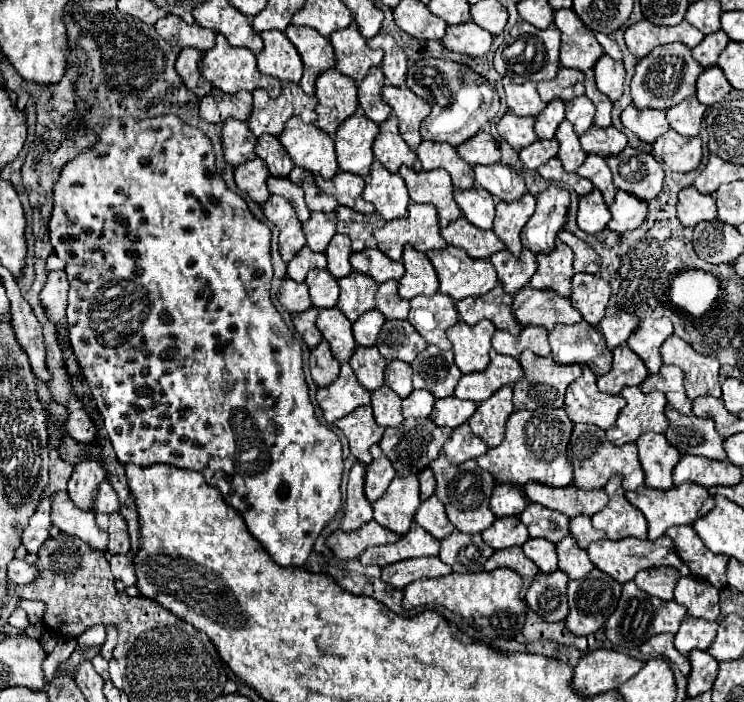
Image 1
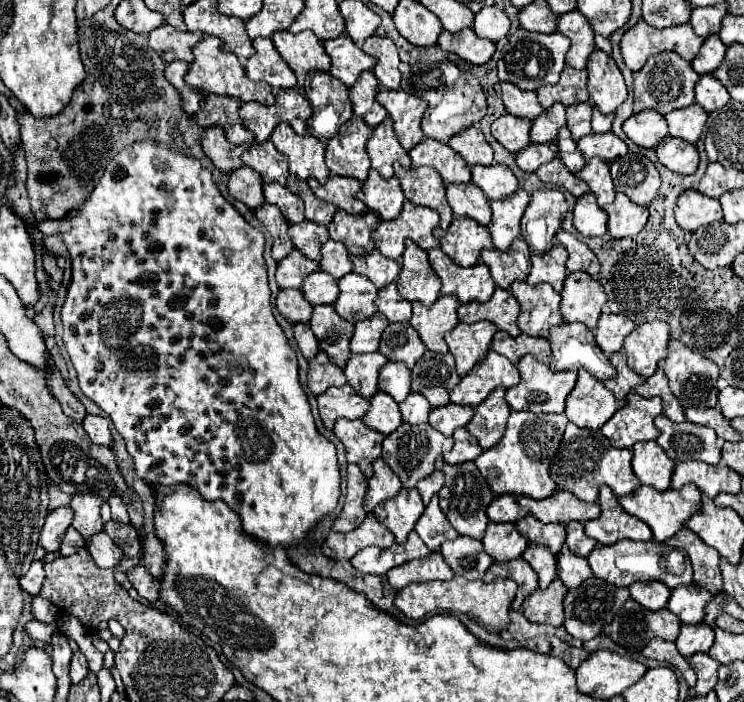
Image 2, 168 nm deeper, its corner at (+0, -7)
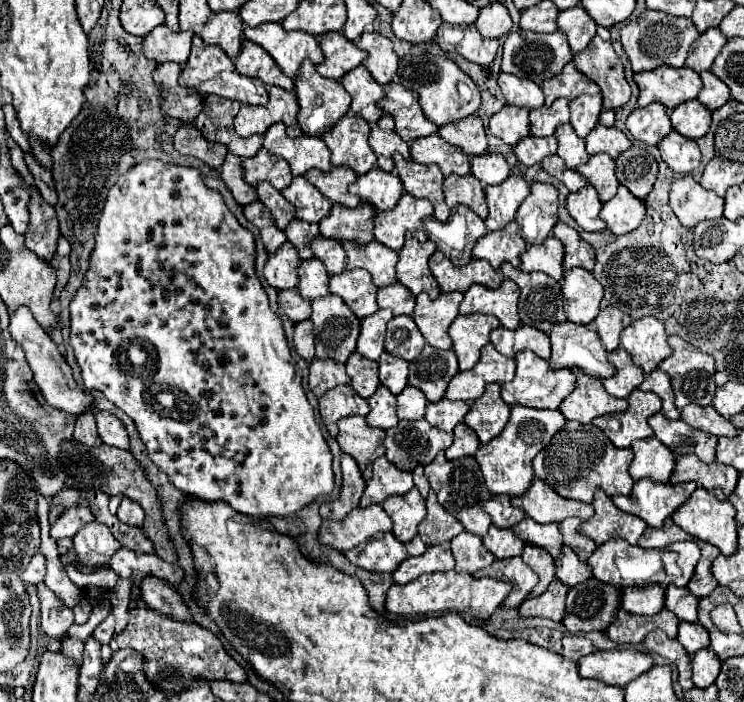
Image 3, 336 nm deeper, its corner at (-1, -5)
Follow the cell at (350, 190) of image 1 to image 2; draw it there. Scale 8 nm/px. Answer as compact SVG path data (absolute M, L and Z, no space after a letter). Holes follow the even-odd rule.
M332 175L324 185L320 185L318 181L314 181L312 177L308 179L310 189L314 191L316 197L336 205L338 209L352 213L352 215L362 215L368 211L368 207L356 199L356 193L362 189L362 183L352 179L352 177L340 177L340 175Z

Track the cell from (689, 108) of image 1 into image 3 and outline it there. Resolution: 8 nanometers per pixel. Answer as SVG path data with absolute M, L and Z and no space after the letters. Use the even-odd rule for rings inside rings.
M697 99L685 101L671 111L673 129L687 139L699 139L709 131L711 111Z

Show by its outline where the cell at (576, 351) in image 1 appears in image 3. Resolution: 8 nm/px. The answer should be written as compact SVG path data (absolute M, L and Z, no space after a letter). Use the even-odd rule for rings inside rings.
M555 323L551 329L551 359L549 365L553 369L561 367L579 367L585 375L605 379L615 373L611 363L607 361L607 351L597 335L597 331L589 325L579 323Z

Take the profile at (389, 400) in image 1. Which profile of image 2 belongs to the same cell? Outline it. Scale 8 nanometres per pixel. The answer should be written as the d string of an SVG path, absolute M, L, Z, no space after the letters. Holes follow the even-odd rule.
M378 391L370 399L370 411L362 417L362 421L370 429L376 429L376 431L380 431L384 435L390 435L392 431L396 431L400 427L402 413L398 409L398 403L390 395Z

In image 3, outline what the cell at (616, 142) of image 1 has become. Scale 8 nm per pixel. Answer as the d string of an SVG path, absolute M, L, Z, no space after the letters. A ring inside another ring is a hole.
M595 125L593 131L585 137L587 143L587 153L607 153L613 159L617 159L623 151L631 147L631 141L627 139L625 133L621 133L617 127L605 127L605 125Z

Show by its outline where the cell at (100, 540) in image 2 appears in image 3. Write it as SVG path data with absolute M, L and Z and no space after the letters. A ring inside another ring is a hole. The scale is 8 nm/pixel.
M125 547L119 549L111 557L109 565L121 579L131 579L135 587L141 587L141 581L145 575L163 579L165 583L179 585L183 581L183 569L175 567L173 563L167 563L159 559L157 555L147 555L147 553L135 553L127 551Z

